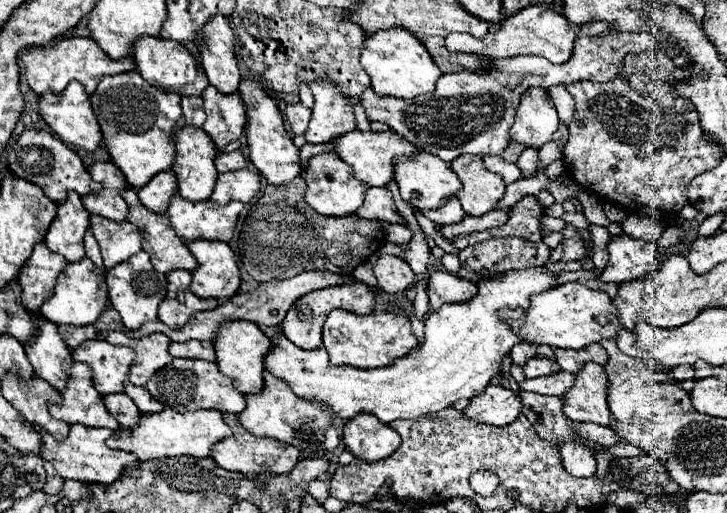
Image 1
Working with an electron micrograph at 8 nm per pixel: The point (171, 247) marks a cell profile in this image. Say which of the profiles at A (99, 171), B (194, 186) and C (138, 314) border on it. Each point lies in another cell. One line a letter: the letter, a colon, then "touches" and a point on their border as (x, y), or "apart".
A: touches (126, 202)
B: apart
C: touches (152, 263)

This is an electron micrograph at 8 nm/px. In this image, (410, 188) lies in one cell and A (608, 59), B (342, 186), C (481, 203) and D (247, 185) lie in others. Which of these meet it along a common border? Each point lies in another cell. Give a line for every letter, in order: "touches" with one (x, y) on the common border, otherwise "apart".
A: touches (435, 155)
B: apart
C: touches (458, 178)
D: apart

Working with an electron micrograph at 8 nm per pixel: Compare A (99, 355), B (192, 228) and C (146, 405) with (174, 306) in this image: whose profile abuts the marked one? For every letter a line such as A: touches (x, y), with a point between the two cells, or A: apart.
A: apart
B: apart
C: apart

